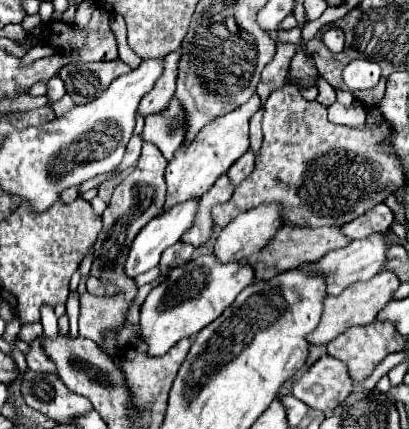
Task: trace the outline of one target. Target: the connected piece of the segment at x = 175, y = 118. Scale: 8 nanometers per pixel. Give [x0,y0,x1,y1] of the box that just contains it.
[142,97,186,159]

